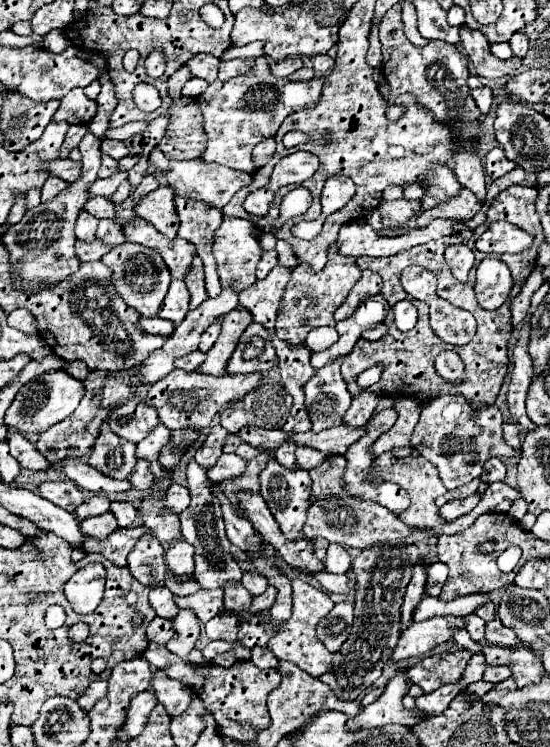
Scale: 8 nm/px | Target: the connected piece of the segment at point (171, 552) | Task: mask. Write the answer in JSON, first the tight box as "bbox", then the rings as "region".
{"bbox":[166,540,194,576],"region":[[[174,540],[166,550],[166,562],[174,576],[194,574],[194,546],[186,540]]]}

